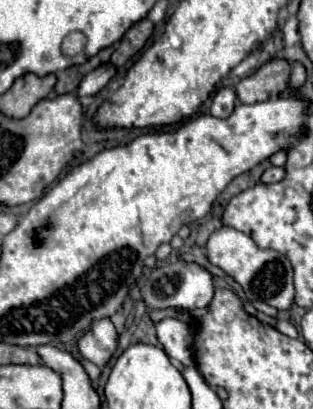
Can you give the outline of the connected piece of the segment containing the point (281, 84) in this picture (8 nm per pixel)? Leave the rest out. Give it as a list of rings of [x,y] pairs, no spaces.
[[[284,59],[264,63],[256,73],[244,77],[236,85],[236,97],[240,103],[258,103],[274,95],[280,95],[290,79],[290,65]]]

